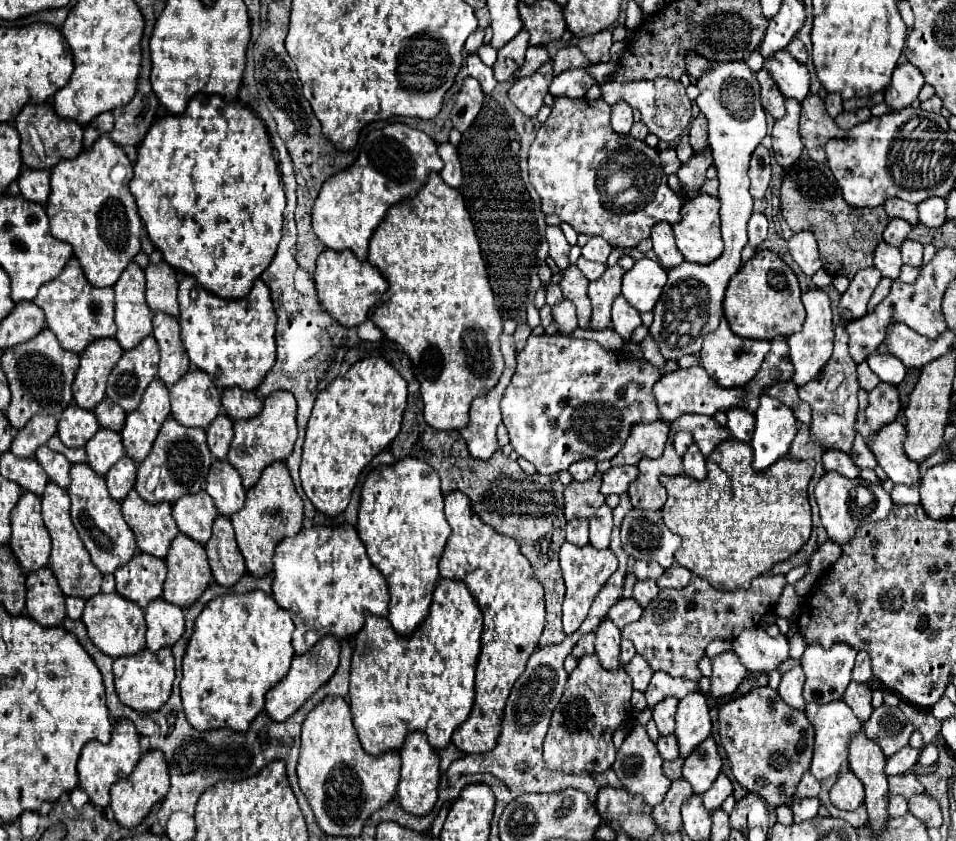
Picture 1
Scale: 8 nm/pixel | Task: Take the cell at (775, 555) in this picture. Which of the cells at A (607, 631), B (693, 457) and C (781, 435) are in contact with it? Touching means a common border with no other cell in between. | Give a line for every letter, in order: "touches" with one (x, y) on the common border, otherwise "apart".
A: apart
B: touches (697, 478)
C: touches (767, 466)

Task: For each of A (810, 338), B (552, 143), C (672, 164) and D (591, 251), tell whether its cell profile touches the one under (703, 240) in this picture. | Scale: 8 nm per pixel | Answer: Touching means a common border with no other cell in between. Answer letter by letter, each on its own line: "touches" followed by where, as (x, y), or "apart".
A: apart
B: touches (680, 213)
C: apart
D: apart

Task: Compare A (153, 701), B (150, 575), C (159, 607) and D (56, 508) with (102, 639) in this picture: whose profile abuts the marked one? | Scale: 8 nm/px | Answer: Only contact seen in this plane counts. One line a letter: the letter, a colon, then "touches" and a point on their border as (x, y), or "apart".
A: touches (129, 654)
B: touches (129, 600)
C: touches (145, 628)
D: touches (92, 595)

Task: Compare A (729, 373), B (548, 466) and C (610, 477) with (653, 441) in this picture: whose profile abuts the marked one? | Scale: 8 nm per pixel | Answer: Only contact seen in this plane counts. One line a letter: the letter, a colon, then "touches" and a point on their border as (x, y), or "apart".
A: apart
B: touches (630, 433)
C: touches (624, 464)

